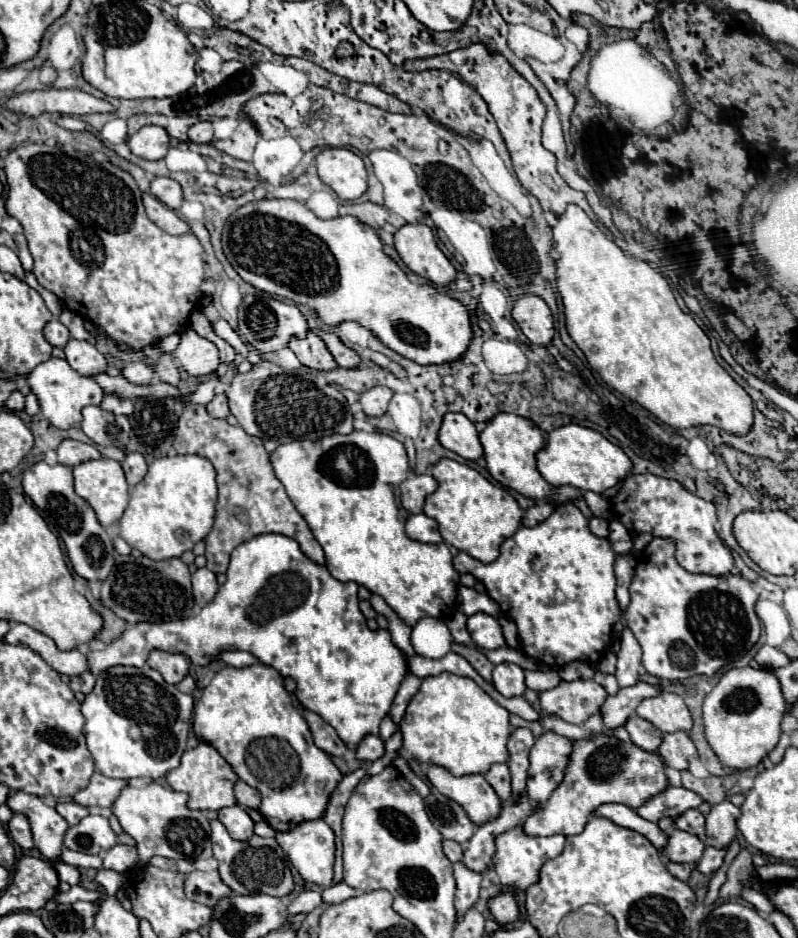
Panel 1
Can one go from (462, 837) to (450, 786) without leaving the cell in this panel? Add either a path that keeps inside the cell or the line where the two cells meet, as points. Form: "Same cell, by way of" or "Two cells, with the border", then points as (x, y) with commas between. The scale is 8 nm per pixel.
Two cells, with the border (432, 787), (448, 797), (448, 799), (461, 805), (475, 827)

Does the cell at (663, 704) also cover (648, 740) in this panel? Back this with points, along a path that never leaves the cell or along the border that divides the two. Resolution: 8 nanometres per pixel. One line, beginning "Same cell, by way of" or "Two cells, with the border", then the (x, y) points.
Two cells, with the border (634, 715), (637, 715), (638, 717), (641, 717), (643, 720), (648, 721), (648, 723), (654, 725), (654, 727), (656, 729), (659, 729), (663, 734)

